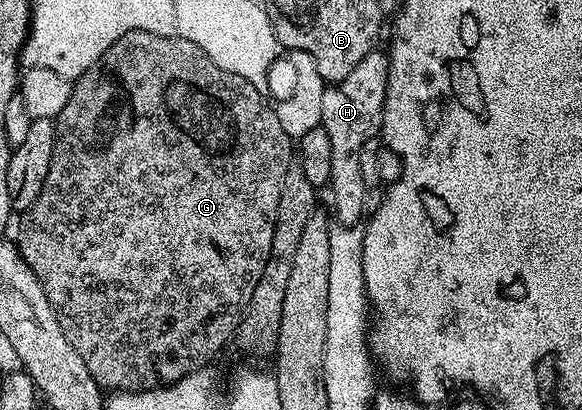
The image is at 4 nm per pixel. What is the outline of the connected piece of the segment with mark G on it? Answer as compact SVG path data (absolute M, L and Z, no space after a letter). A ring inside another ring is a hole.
M133 30L120 36L120 40L116 40L116 44L112 44L112 48L108 48L108 52L104 52L100 62L81 74L73 83L68 104L64 104L58 117L53 119L53 124L52 164L48 164L48 176L40 188L40 196L36 196L36 200L28 209L21 211L19 218L22 219L18 222L18 238L16 237L18 250L22 254L23 260L28 264L28 268L32 268L36 280L40 280L40 284L44 288L44 296L48 296L48 300L56 312L56 320L60 324L68 344L72 344L72 348L76 348L80 360L84 360L84 364L88 364L88 372L92 372L99 388L106 392L133 392L152 390L155 386L178 382L191 370L205 367L209 363L206 361L230 337L231 341L239 329L237 326L238 321L242 318L242 310L244 314L244 311L249 307L250 297L260 280L260 272L264 272L264 264L268 260L272 248L272 232L276 228L276 212L280 208L280 180L284 180L284 172L288 172L292 165L292 139L288 136L288 132L284 132L284 128L280 128L280 120L276 120L274 107L264 97L263 91L247 86L245 82L235 78L234 75L224 72L219 66L212 64L212 60L208 60L208 56L200 48L196 48L196 44L192 44L192 40L177 36L160 36L143 30Z

